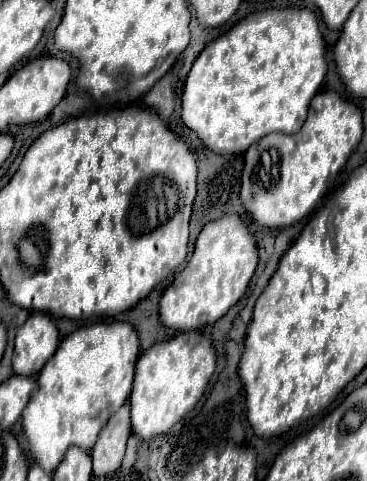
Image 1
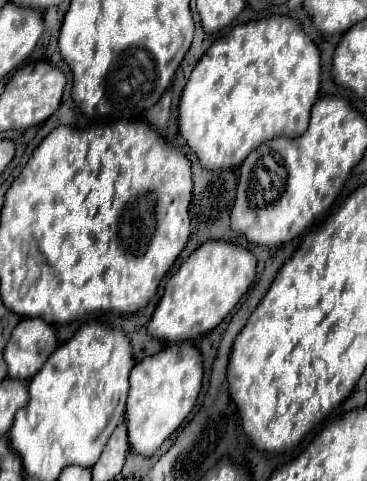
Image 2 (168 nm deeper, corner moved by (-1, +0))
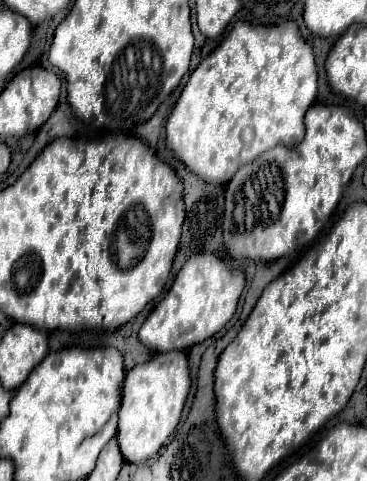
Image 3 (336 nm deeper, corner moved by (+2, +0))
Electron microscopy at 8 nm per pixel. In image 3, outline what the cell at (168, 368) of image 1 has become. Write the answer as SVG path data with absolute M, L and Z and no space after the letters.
M184 351L158 353L148 363L136 365L126 373L122 403L118 409L118 443L126 461L142 463L158 453L176 429L184 403L190 393L190 367Z

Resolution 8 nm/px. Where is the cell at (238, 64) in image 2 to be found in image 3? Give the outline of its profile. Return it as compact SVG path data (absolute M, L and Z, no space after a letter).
M284 21L280 25L250 25L250 23L236 23L230 33L226 35L226 39L208 55L204 57L204 61L196 67L196 71L190 75L186 87L182 89L180 99L176 101L176 107L172 109L168 123L166 123L166 145L170 151L174 151L178 155L180 161L188 163L190 171L194 175L198 175L198 179L202 181L210 181L210 183L228 183L234 173L244 167L246 163L254 161L260 153L268 151L274 145L286 145L286 147L294 147L304 139L304 113L308 111L308 107L314 103L316 99L316 87L318 87L318 71L316 71L316 61L314 61L314 51L312 47L302 39L300 29L294 21Z

